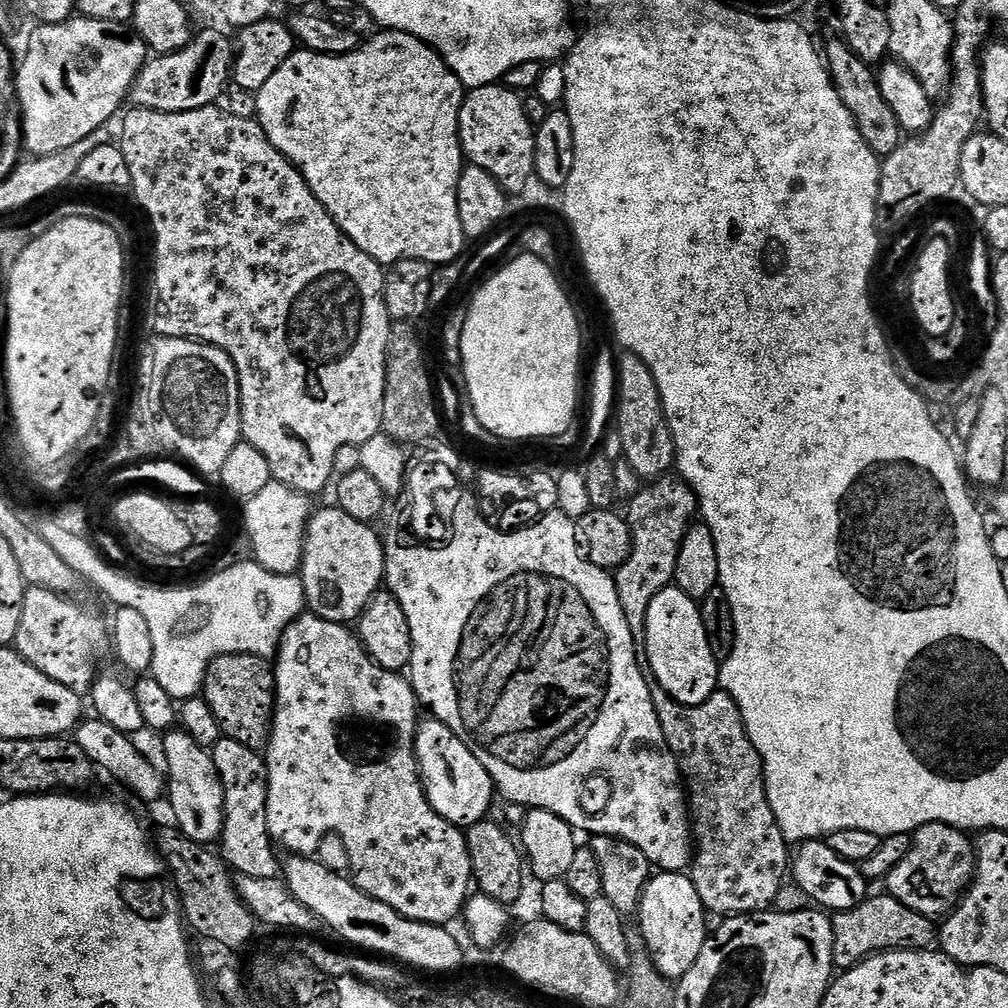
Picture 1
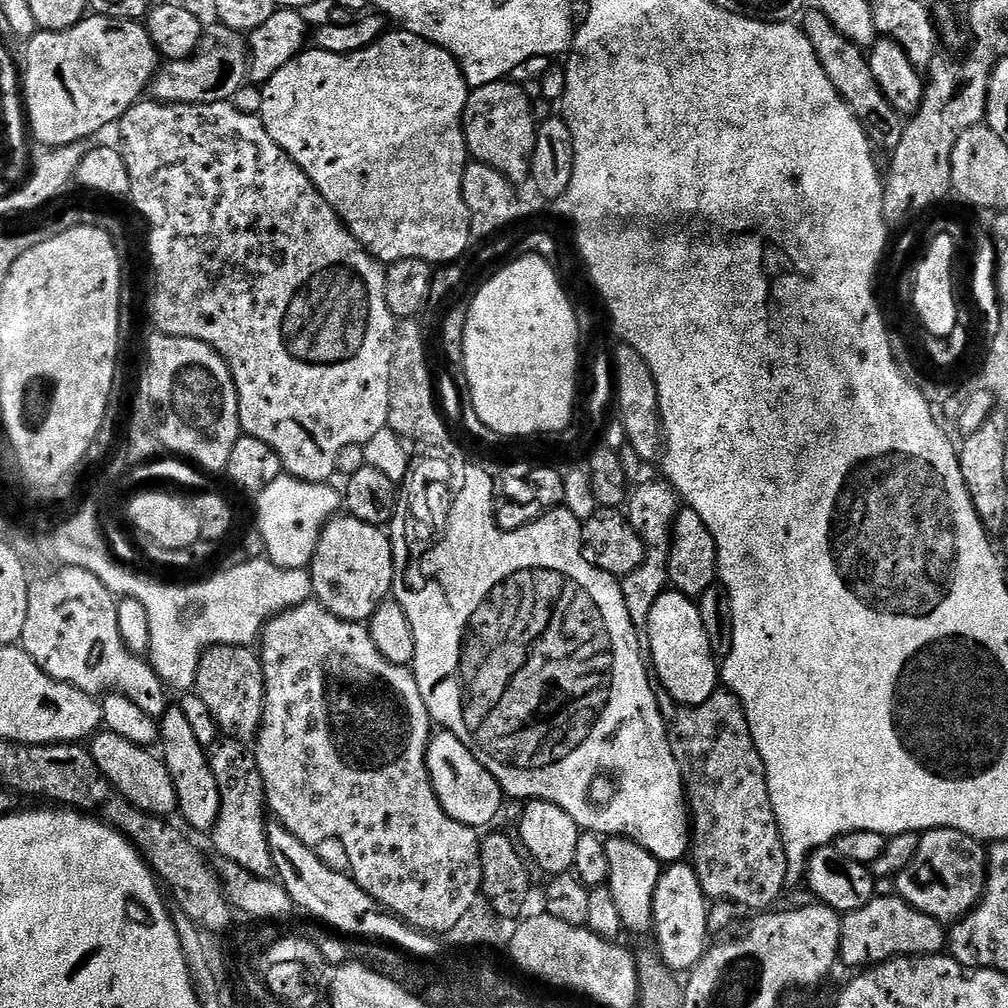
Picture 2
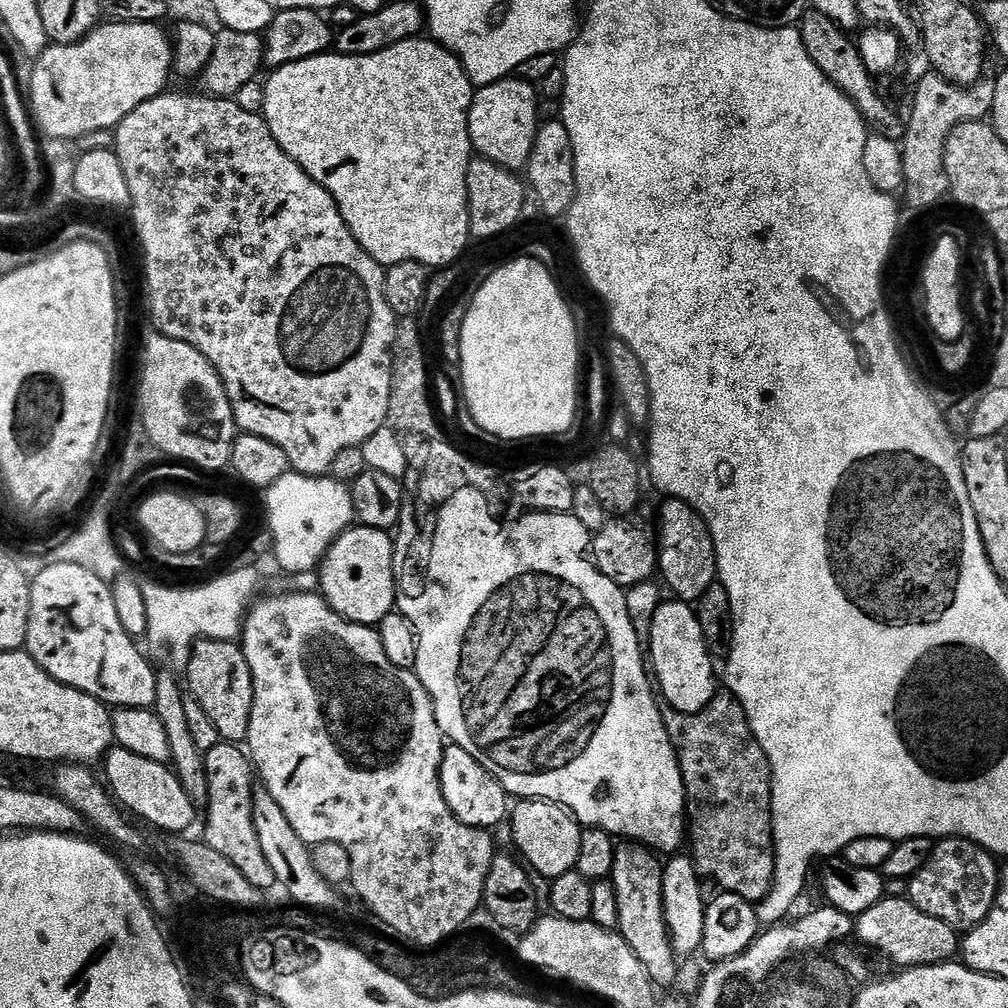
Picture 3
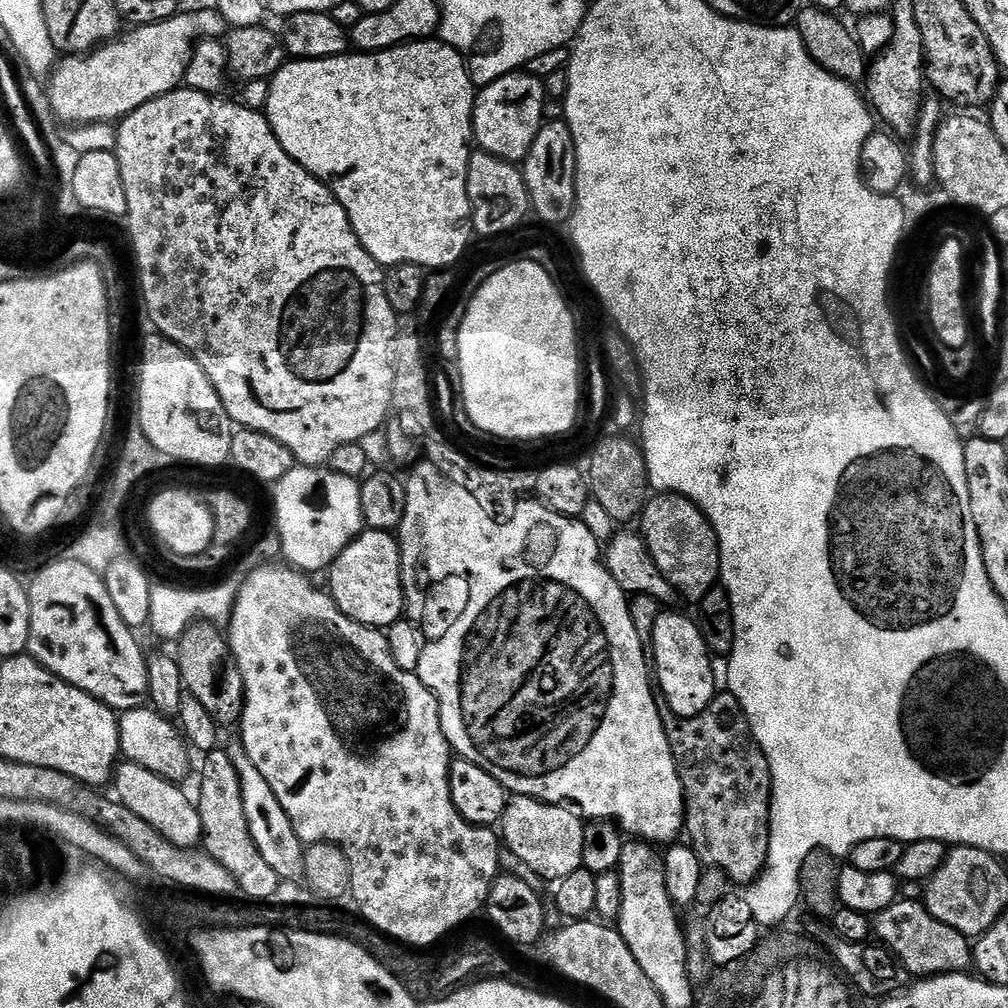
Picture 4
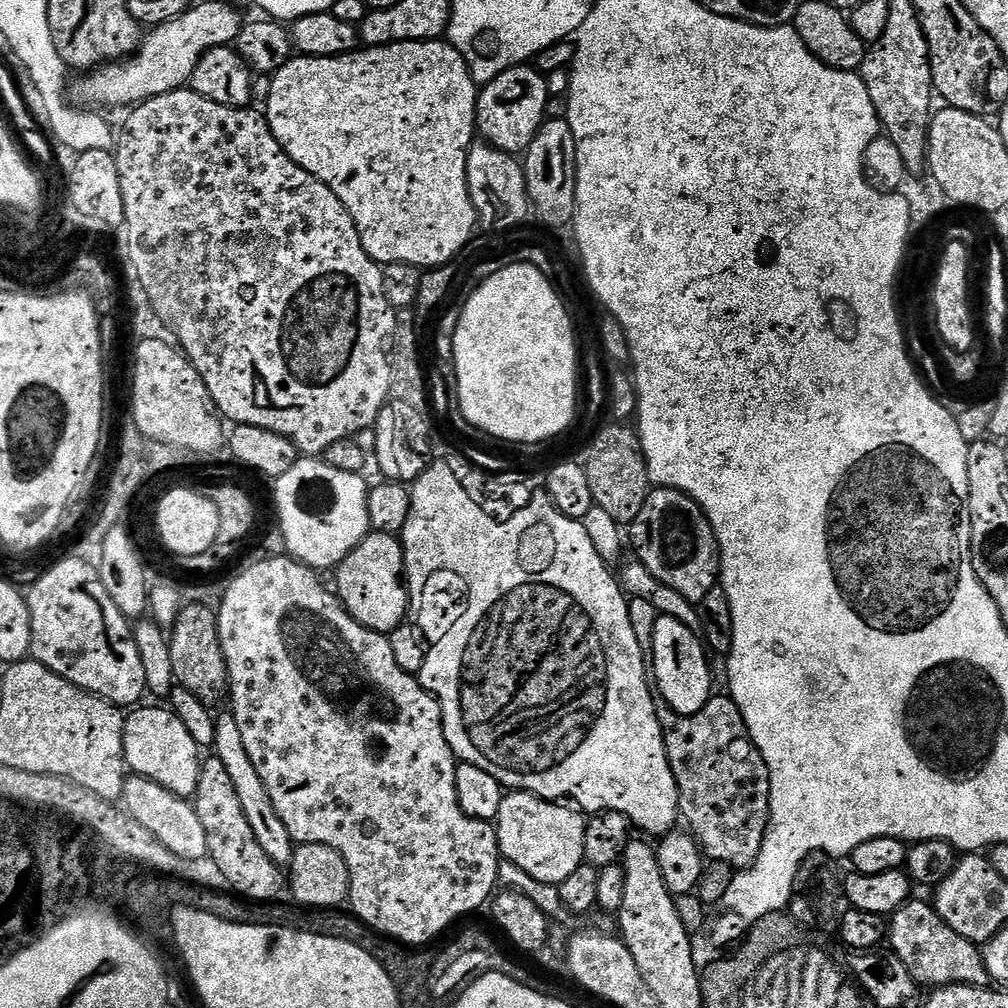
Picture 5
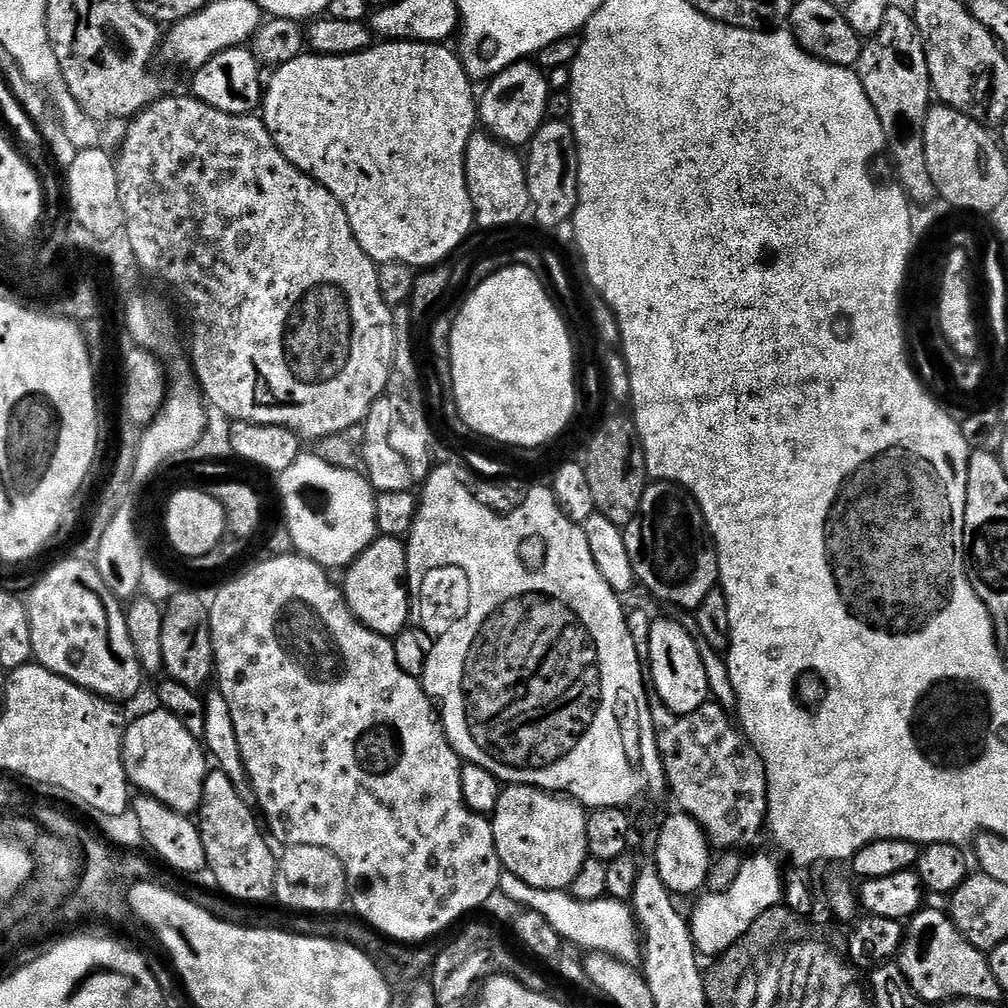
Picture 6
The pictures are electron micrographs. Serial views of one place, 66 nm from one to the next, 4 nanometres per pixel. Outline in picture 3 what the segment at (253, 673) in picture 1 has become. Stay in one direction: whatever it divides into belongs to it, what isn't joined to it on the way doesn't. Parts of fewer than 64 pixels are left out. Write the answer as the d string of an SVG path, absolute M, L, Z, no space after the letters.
M200 639L189 654L186 676L187 695L196 700L202 710L206 710L221 741L243 745L248 738L250 710L254 706L254 686L243 647L231 640Z

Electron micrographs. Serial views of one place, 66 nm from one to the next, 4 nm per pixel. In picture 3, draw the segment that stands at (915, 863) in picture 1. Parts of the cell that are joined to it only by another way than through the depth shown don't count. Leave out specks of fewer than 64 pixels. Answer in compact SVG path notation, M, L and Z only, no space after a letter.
M960 836L937 839L932 845L926 866L922 866L922 870L918 870L907 881L907 899L918 906L922 914L939 918L941 922L946 922L946 926L957 930L973 928L984 921L986 914L990 914L996 901L996 891L1002 879L996 864L997 857L973 840L964 840Z

